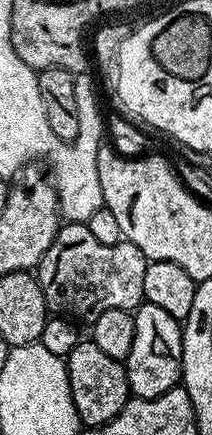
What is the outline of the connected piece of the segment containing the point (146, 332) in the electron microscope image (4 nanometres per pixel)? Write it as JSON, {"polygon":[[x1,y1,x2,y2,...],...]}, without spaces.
{"polygon":[[147,301,135,308,134,314,134,349,130,349,130,357,126,361,128,390,138,399,156,399,181,382,182,323]]}

